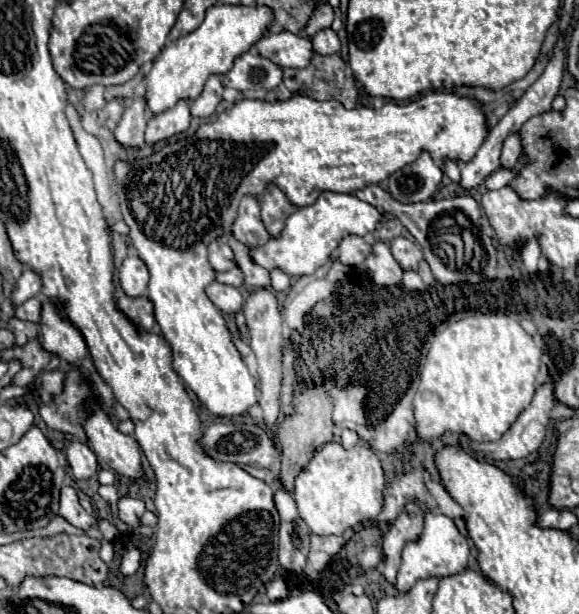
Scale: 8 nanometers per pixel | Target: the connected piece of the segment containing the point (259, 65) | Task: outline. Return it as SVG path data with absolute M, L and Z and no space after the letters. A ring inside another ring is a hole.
M245 52L237 56L233 68L223 74L223 84L229 88L235 88L239 92L249 92L249 90L273 90L275 86L281 84L281 68L273 64L271 60Z

